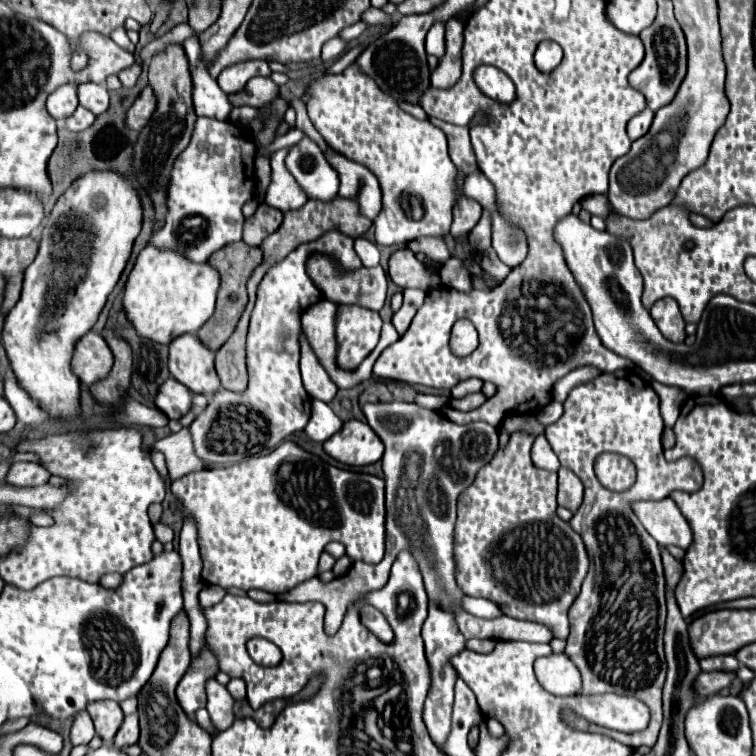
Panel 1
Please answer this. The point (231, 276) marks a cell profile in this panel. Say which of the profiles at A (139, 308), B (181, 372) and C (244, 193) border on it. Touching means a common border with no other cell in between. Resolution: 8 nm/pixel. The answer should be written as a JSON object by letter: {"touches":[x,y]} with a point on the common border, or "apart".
{"A":{"touches":[216,294]},"B":{"touches":[204,343]},"C":{"touches":[222,247]}}

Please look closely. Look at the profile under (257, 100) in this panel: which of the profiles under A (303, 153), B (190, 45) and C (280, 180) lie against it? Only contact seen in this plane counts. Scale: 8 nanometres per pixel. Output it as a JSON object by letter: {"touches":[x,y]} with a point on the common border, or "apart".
{"A":"apart","B":{"touches":[231,101]},"C":"apart"}

